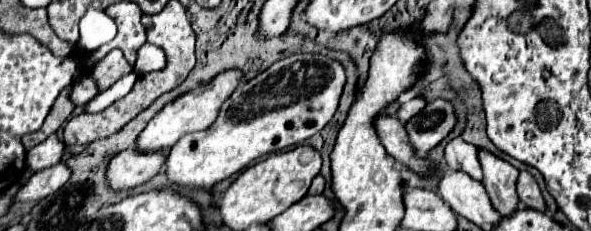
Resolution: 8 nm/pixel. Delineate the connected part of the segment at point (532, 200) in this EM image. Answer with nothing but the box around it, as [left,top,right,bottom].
[516,171,546,211]

